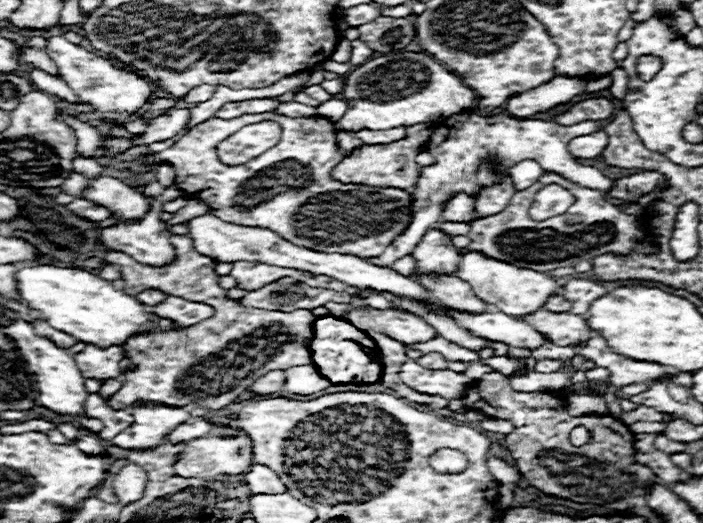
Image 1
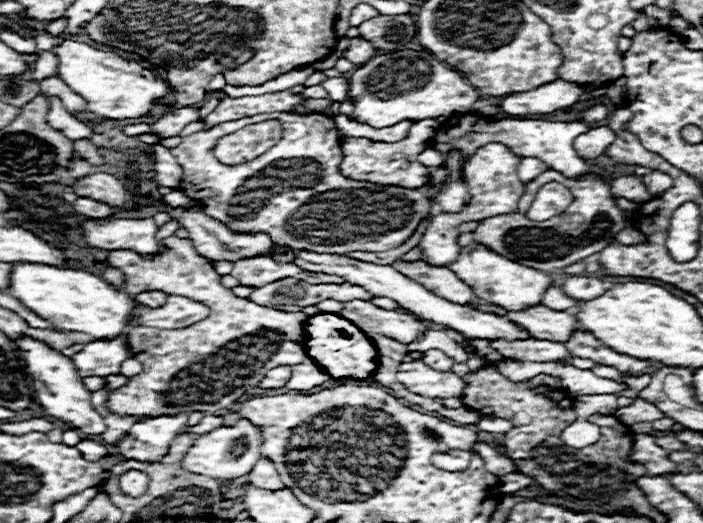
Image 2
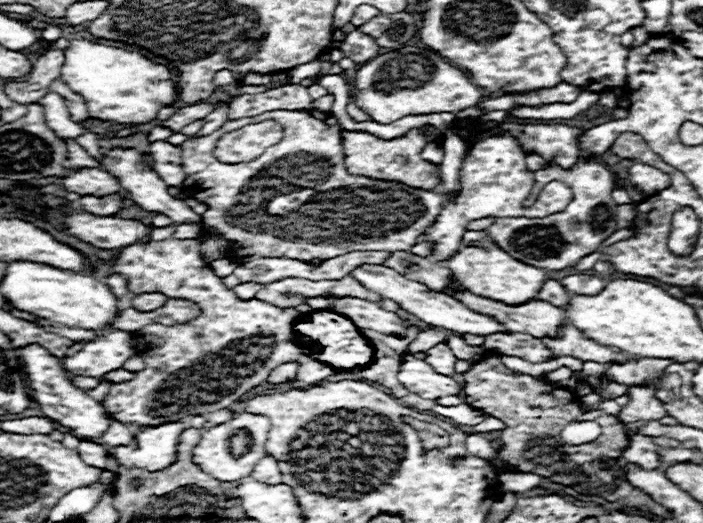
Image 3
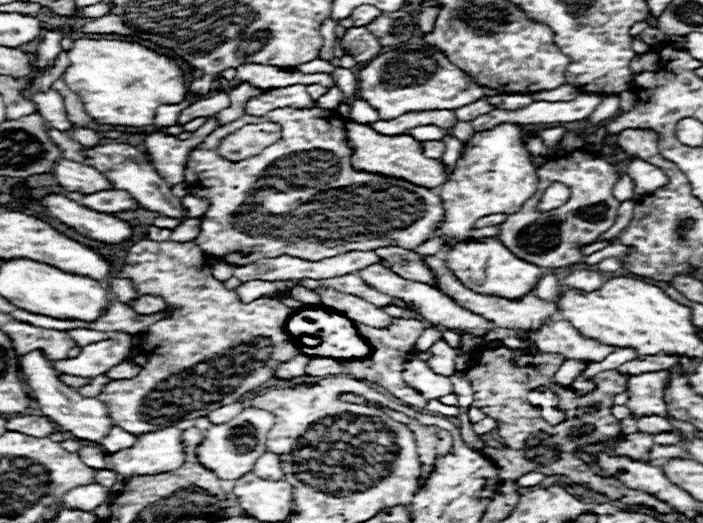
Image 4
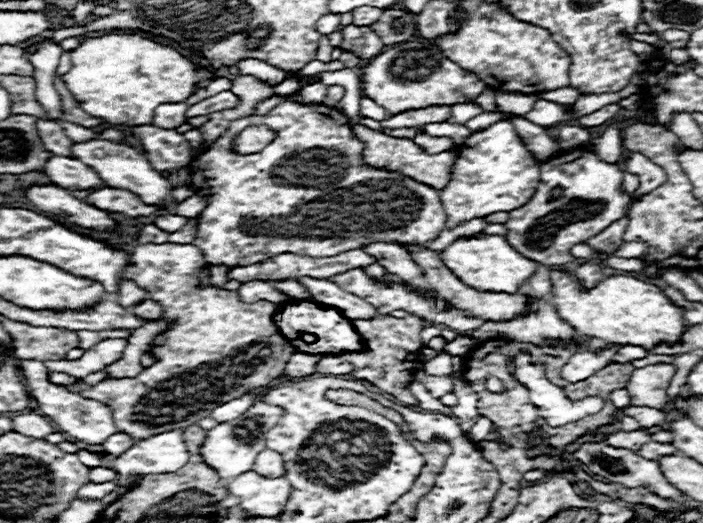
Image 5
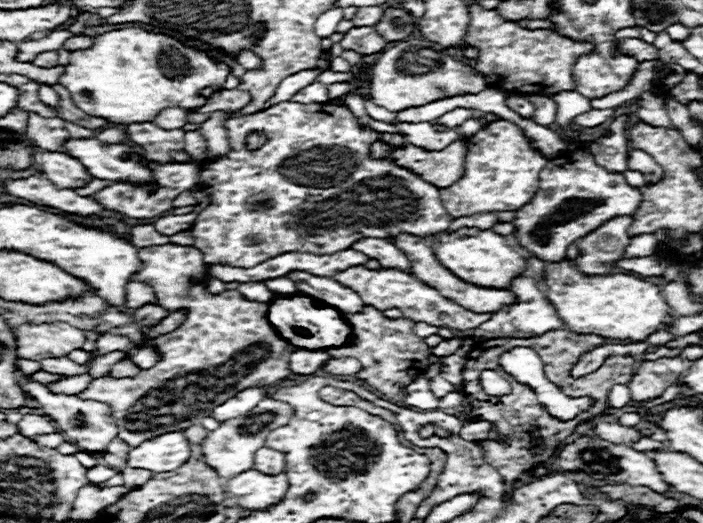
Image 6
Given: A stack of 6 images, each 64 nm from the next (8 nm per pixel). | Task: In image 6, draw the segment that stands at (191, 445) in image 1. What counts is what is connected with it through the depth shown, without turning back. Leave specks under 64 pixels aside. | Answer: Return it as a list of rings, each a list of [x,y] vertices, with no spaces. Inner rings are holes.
[[[264,398],[256,408],[252,408],[244,416],[226,420],[226,422],[220,424],[220,428],[210,432],[208,440],[204,440],[204,444],[202,444],[202,454],[204,454],[206,462],[212,468],[216,468],[216,472],[222,478],[232,478],[232,476],[236,476],[236,474],[254,466],[254,452],[256,452],[256,448],[264,446],[264,440],[266,440],[268,432],[288,424],[292,416],[294,416],[294,408],[288,402],[280,402],[280,400],[274,400],[274,398]]]

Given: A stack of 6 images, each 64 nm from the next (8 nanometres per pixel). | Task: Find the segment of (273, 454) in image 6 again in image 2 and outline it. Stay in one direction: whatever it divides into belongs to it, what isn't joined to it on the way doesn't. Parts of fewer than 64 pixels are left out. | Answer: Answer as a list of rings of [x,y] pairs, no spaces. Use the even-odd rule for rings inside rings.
[[[268,458],[258,460],[256,466],[252,468],[252,472],[248,474],[248,478],[250,478],[250,482],[256,484],[258,488],[272,488],[272,490],[284,488],[284,484],[282,484],[282,480],[280,480],[280,474],[278,474],[278,470],[274,468],[274,462],[268,460]]]

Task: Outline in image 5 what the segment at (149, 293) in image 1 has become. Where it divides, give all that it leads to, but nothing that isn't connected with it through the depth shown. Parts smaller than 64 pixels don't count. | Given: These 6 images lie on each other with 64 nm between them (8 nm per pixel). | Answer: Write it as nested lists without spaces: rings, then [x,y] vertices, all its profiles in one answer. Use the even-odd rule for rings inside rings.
[[[144,300],[144,302],[136,304],[136,306],[130,306],[128,310],[132,314],[136,314],[138,318],[142,318],[142,320],[160,320],[162,314],[164,314],[162,306],[158,302],[154,302],[154,300]]]

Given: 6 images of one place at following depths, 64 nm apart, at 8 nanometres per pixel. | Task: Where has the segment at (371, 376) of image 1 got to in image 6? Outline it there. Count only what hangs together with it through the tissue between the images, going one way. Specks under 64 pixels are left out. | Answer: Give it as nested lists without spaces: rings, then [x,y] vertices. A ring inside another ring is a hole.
[[[302,294],[276,296],[272,302],[268,302],[266,318],[282,338],[286,338],[288,342],[300,348],[332,348],[332,346],[344,344],[350,336],[350,328],[348,324],[344,324],[344,316],[340,316],[336,308],[324,302],[314,304],[310,296],[302,296]]]

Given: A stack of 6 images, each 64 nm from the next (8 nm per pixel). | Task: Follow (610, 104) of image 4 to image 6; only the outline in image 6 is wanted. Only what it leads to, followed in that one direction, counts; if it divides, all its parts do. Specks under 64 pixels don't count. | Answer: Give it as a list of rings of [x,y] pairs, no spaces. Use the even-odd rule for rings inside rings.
[[[606,108],[606,110],[590,110],[590,112],[586,112],[586,114],[576,116],[572,122],[588,128],[588,126],[598,126],[598,124],[606,122],[606,120],[612,118],[612,116],[614,116],[614,108]]]

